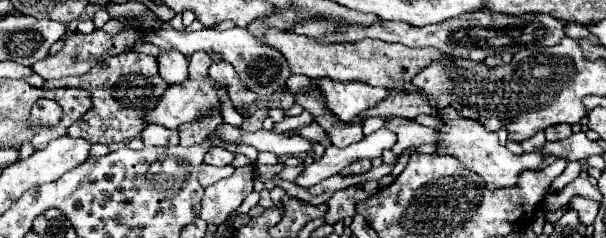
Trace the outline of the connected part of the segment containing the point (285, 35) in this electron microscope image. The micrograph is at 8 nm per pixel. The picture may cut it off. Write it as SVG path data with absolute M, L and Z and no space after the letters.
M268 28L262 42L288 60L292 74L304 74L308 78L330 78L336 82L352 82L360 80L372 86L402 86L410 82L414 74L418 74L432 60L440 58L436 48L408 48L404 44L392 44L384 40L364 40L360 44L316 44L306 36L298 36L292 32L282 32L276 28Z

